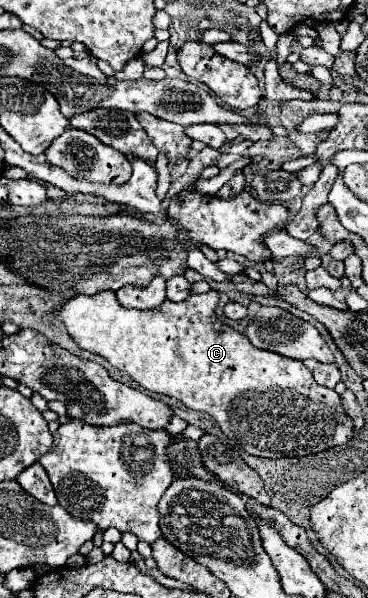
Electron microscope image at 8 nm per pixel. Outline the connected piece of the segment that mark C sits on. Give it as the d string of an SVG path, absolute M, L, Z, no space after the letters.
M100 291L92 297L76 295L64 303L56 315L82 349L104 357L110 365L128 373L144 389L174 397L194 411L208 413L220 425L222 433L236 439L248 455L272 459L300 457L348 443L352 439L352 419L344 413L340 395L334 389L318 385L302 361L262 351L242 333L222 325L214 315L216 305L218 293L208 291L202 295L190 295L182 303L166 301L160 309L140 311L122 307L116 293Z

